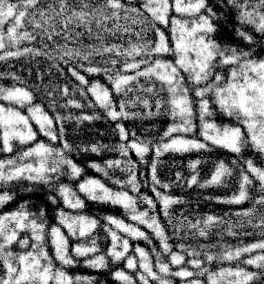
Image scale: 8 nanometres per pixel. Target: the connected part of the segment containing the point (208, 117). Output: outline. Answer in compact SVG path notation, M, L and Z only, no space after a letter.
M209 98L195 100L195 108L197 108L197 136L215 150L219 152L223 150L227 154L237 156L239 160L245 160L247 154L243 150L245 142L243 128L229 122L219 122L215 118L213 104Z

